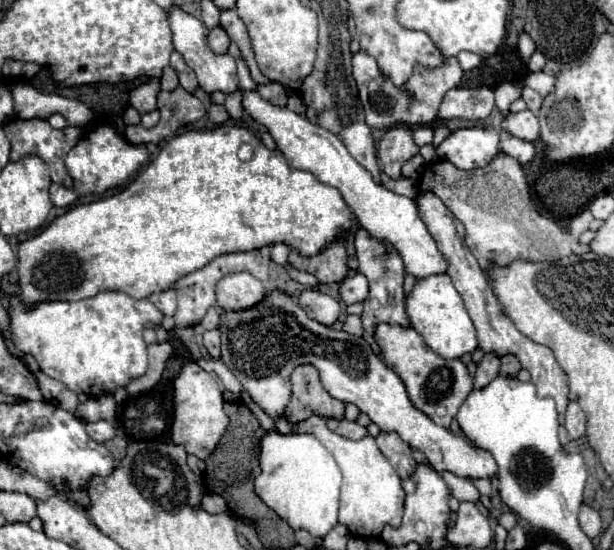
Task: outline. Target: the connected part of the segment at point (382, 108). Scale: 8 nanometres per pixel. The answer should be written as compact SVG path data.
M363 51L353 55L353 79L359 89L359 99L365 107L367 115L367 125L377 127L377 129L389 129L393 125L423 125L429 123L437 117L439 103L443 95L457 87L461 83L463 71L459 67L459 61L455 57L447 57L441 67L437 69L425 69L425 67L415 67L415 73L407 81L405 89L397 89L389 79L383 77L379 71L375 59Z

